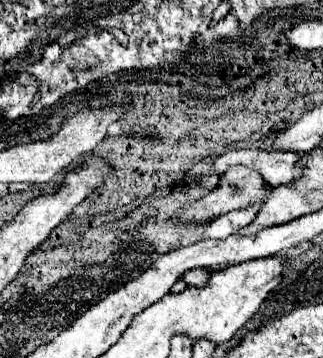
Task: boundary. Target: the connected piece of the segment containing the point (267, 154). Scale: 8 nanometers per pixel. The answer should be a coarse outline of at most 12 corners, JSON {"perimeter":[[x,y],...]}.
{"perimeter":[[228,151],[214,159],[214,173],[230,165],[256,169],[272,185],[302,175],[298,153]]}

